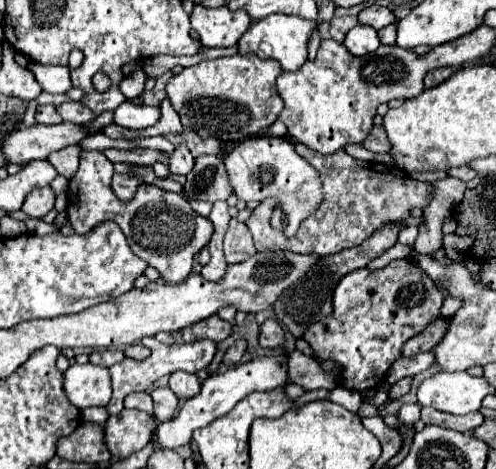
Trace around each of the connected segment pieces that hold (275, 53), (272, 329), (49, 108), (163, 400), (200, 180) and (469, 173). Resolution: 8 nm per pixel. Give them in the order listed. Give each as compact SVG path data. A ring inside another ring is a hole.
M268 15L262 21L254 21L246 35L242 35L242 39L238 41L240 53L254 53L262 59L276 59L284 71L298 71L308 61L308 41L312 39L314 29L318 29L318 25L318 21L308 21L294 15Z
M266 319L260 325L260 339L258 341L260 341L262 347L280 347L280 345L284 345L284 331L276 323L276 319Z
M42 105L42 107L38 107L38 111L36 111L36 121L38 121L38 123L46 123L46 125L54 125L54 123L60 123L62 117L60 117L60 113L56 111L54 105Z
M158 387L150 393L154 401L154 417L158 421L170 421L178 407L178 397L168 387Z
M200 155L194 169L188 175L184 185L188 197L202 201L226 201L234 189L228 179L228 171L222 155Z
M468 166L454 167L447 171L450 177L455 177L463 181L470 181L476 177L476 172Z

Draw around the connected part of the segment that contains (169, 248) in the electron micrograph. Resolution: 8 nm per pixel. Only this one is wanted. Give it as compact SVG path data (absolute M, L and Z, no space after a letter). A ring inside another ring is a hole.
M86 151L86 153L82 153L80 169L78 169L78 173L76 173L76 175L70 179L70 183L68 183L68 207L66 207L66 215L68 215L68 221L70 221L70 225L74 227L74 231L80 233L80 235L84 235L84 233L88 233L92 227L96 227L98 223L112 219L112 221L116 221L116 223L120 225L120 229L124 231L130 249L132 249L140 259L144 259L150 267L158 269L160 275L162 275L162 279L164 279L166 283L180 283L180 281L184 281L184 279L190 275L190 271L192 271L194 255L200 253L200 251L210 243L210 239L212 239L212 233L214 233L212 221L210 221L208 217L198 215L184 199L174 201L174 199L170 197L172 193L162 191L162 189L152 187L152 185L142 185L142 187L138 187L134 199L130 199L130 201L120 201L120 199L114 195L112 185L110 185L112 175L114 175L114 165L112 165L100 151Z

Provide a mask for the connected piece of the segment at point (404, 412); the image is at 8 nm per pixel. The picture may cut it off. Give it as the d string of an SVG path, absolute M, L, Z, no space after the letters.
M402 405L402 409L398 411L398 417L412 427L420 419L420 405Z

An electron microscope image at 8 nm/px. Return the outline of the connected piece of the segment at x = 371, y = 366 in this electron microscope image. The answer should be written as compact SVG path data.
M410 259L392 261L378 271L358 269L340 279L332 297L332 315L316 321L304 333L304 339L312 345L318 357L332 359L340 365L340 383L344 387L354 391L366 391L370 387L384 383L388 369L400 357L404 343L422 333L434 319L440 317L442 303L444 295L438 291L436 283L422 271L418 263L412 263Z

